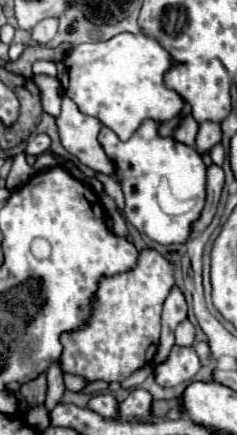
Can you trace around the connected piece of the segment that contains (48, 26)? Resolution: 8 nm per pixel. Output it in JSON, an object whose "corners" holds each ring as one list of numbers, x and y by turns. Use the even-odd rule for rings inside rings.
{"corners":[[47,17,47,19,39,21,39,23,33,27,31,35,33,35,33,39,35,39,37,43,47,45,47,43,53,39,53,35,57,33,57,27,59,27,59,19,57,19,57,17]]}

